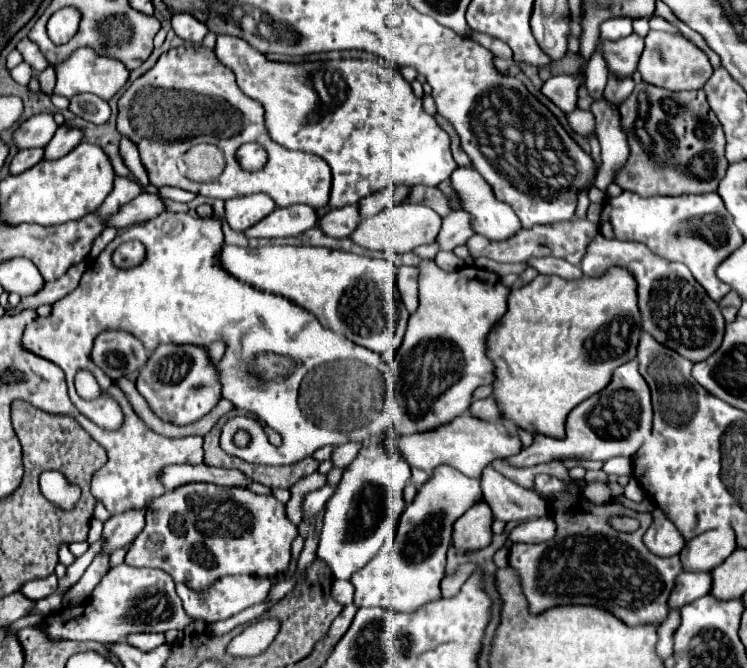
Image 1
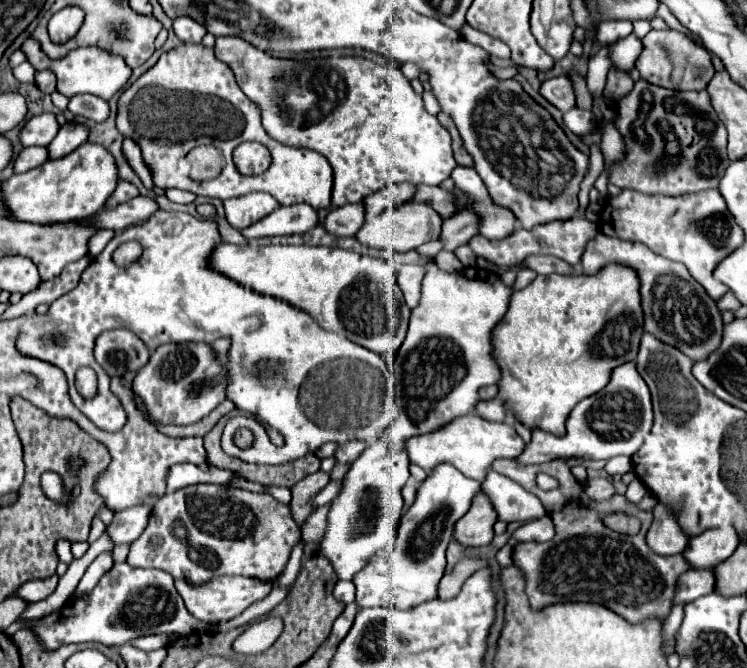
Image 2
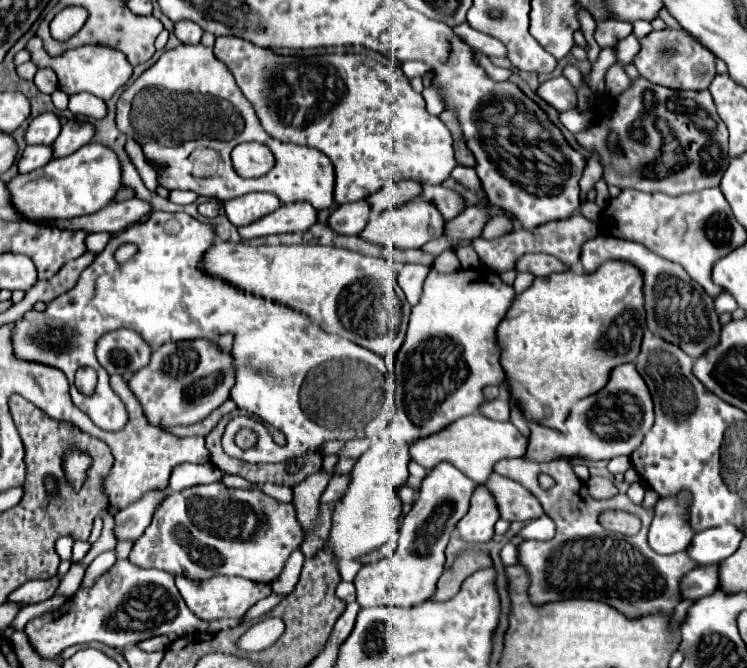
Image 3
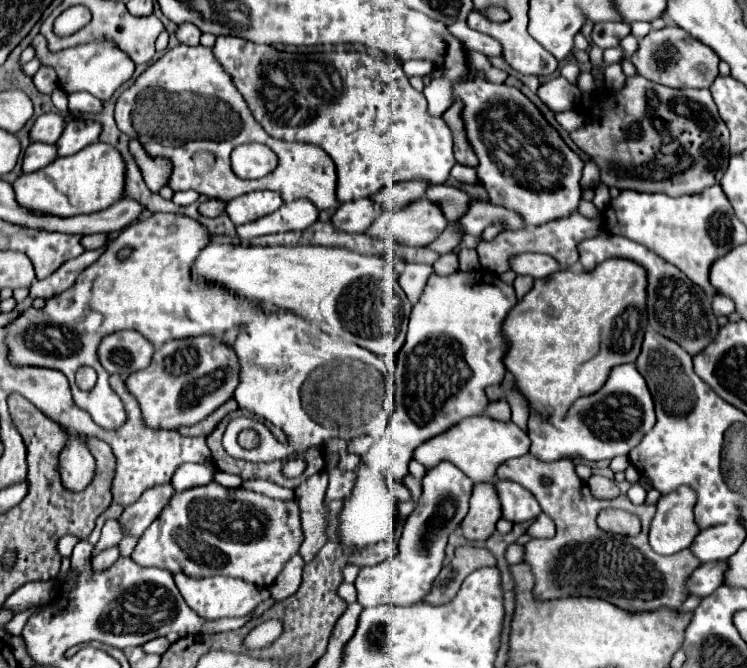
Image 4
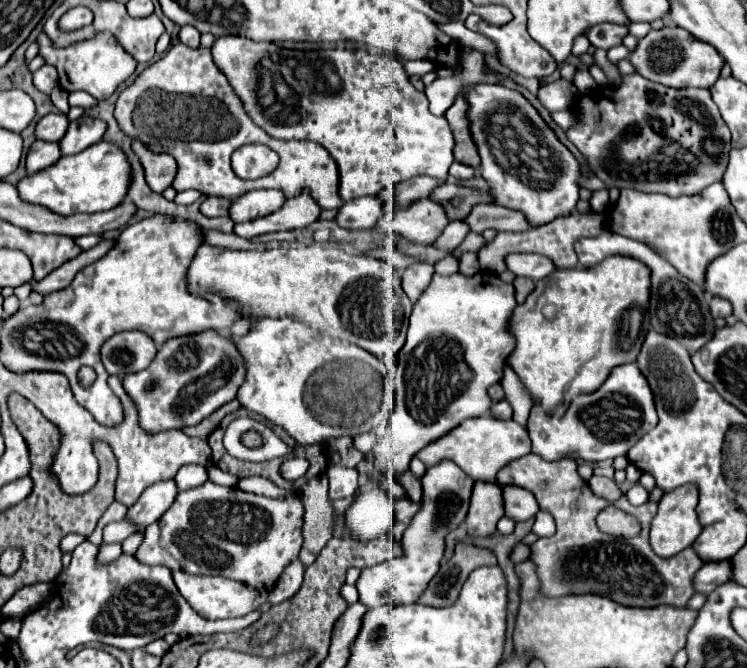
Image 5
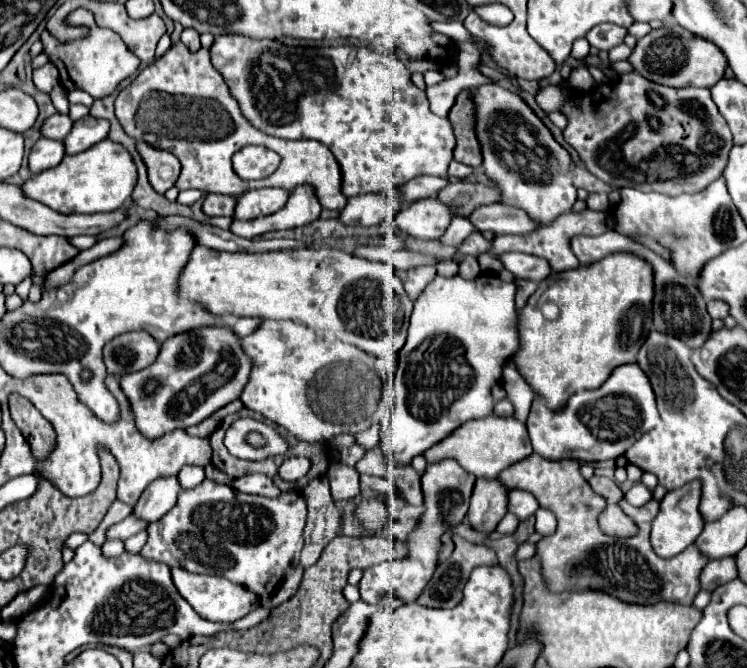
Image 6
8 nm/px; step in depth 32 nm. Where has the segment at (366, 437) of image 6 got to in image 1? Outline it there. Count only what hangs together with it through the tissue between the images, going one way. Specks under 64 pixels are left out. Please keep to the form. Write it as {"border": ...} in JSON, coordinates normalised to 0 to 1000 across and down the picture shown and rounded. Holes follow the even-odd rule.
{"border":[[[466,662],[466,665],[458,665],[458,668],[450,668],[447,677],[444,677],[444,695],[447,701],[463,701],[479,680],[482,674],[482,665],[474,665],[474,662]]]}

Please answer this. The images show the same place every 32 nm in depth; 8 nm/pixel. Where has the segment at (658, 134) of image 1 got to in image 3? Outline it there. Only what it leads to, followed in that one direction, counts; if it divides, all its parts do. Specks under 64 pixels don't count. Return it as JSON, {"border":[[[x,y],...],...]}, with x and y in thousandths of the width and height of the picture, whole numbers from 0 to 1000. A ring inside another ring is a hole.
{"border":[[[851,117],[846,123],[846,129],[830,141],[825,150],[817,150],[817,177],[798,177],[795,186],[784,195],[771,201],[771,210],[787,222],[790,228],[798,225],[806,234],[806,246],[809,246],[809,269],[811,275],[822,275],[827,281],[849,281],[857,287],[886,287],[894,293],[910,293],[918,287],[934,287],[942,281],[956,281],[964,275],[967,263],[969,263],[969,251],[975,251],[977,237],[975,237],[975,195],[969,192],[964,174],[959,171],[959,162],[953,156],[953,144],[948,135],[921,135],[921,138],[905,138],[905,135],[894,135],[889,129],[878,129],[862,117]],[[822,195],[830,207],[830,231],[814,231],[811,225],[811,204],[814,198]],[[900,201],[916,231],[916,243],[910,251],[897,254],[892,263],[878,266],[878,240],[886,234],[886,216],[892,213],[892,204]]]}

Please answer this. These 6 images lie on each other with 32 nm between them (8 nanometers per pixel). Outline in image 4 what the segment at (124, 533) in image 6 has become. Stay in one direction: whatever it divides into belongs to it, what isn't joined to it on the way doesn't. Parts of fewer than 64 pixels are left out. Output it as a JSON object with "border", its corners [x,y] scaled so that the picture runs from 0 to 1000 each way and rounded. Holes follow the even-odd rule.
{"border":[[[142,778],[139,790],[137,790],[137,802],[134,808],[129,811],[126,823],[123,823],[123,832],[129,832],[134,823],[142,823],[147,817],[155,817],[161,808],[163,808],[163,793],[161,793],[161,784],[155,778]]]}

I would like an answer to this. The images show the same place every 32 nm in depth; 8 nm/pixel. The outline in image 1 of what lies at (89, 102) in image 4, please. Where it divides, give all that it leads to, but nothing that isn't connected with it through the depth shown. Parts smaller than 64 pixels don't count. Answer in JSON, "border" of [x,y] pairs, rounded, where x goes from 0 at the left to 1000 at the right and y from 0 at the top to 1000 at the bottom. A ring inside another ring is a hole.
{"border":[[[104,141],[94,147],[94,168],[102,174],[123,183],[123,186],[139,186],[147,177],[147,159],[142,150],[134,150],[123,141]]]}

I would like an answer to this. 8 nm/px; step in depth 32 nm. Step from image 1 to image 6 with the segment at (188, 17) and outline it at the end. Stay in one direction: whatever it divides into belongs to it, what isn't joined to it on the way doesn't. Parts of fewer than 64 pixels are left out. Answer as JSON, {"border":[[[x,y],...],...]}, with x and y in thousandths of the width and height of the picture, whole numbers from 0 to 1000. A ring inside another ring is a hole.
{"border":[[[246,42],[241,60],[254,72],[254,75],[265,75],[268,72],[268,51],[260,42]]]}

